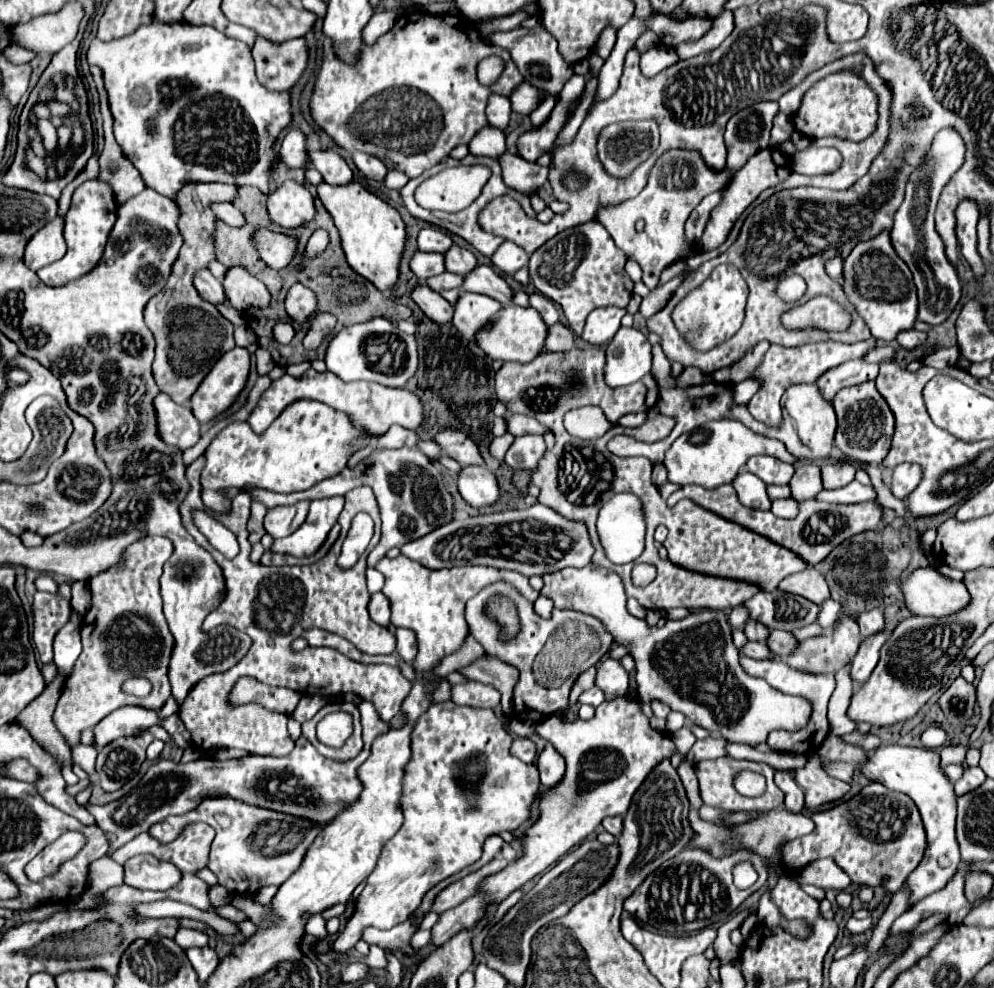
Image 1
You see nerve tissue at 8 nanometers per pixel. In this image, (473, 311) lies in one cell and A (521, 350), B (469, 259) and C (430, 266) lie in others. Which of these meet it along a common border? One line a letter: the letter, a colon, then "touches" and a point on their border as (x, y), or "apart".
A: touches (489, 325)
B: apart
C: apart

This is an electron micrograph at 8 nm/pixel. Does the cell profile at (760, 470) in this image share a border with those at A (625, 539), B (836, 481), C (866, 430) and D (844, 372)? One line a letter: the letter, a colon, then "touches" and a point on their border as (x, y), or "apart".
A: apart
B: apart
C: apart
D: apart

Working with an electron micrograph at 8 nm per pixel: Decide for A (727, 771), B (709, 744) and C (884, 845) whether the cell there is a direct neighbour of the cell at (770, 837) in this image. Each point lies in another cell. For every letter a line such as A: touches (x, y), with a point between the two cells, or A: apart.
A: touches (698, 785)
B: touches (688, 762)
C: touches (803, 835)

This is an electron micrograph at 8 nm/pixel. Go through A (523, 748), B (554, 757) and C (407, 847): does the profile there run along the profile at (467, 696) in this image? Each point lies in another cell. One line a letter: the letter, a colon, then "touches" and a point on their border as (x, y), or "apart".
A: apart
B: apart
C: touches (470, 706)

